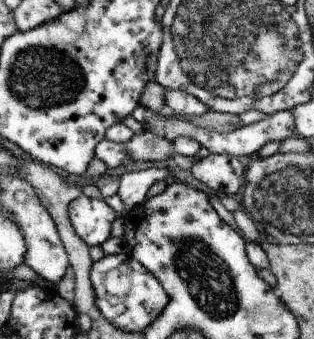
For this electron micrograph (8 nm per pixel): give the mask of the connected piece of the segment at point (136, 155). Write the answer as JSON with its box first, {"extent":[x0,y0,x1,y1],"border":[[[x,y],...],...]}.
{"extent":[127,130,176,162],"border":[[[148,130],[135,134],[127,143],[127,149],[131,161],[134,162],[164,162],[176,155],[173,141]]]}

